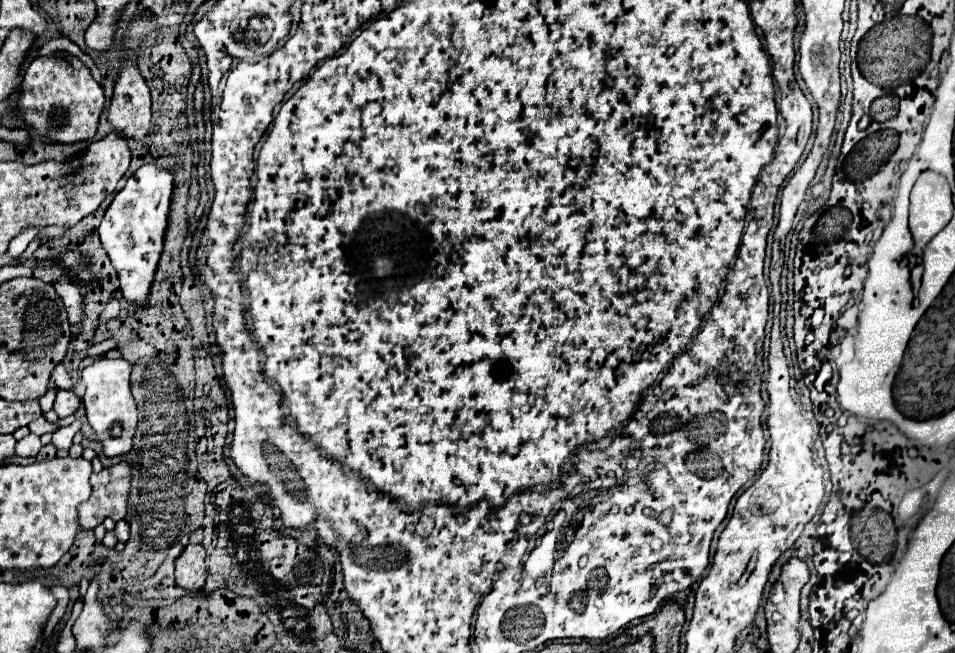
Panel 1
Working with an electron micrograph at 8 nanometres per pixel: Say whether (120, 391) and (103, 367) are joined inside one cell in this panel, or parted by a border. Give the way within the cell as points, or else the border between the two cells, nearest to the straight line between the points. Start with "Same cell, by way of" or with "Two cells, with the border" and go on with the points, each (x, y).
Same cell, by way of (117, 378)

